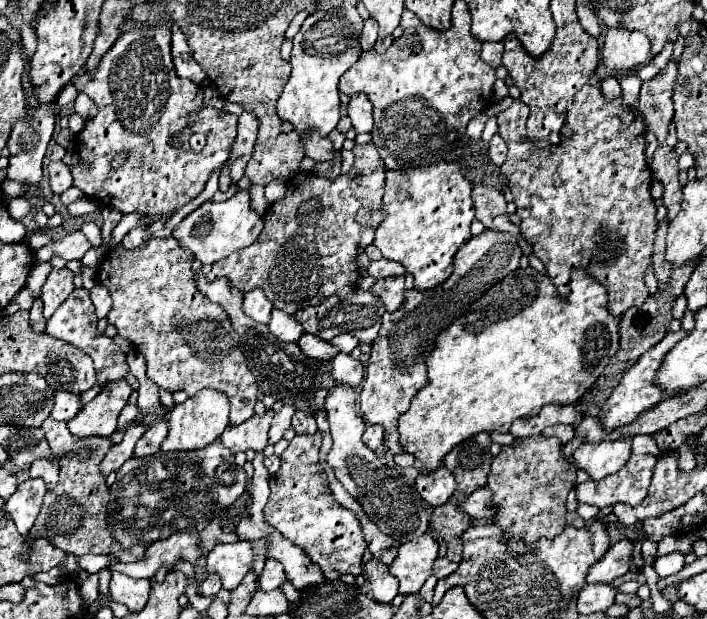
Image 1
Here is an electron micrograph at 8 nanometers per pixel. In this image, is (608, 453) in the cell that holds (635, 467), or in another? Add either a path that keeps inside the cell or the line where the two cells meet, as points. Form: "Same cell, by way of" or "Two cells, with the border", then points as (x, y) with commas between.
Two cells, with the border (590, 478), (600, 481), (603, 477), (617, 473), (627, 463), (632, 454)

